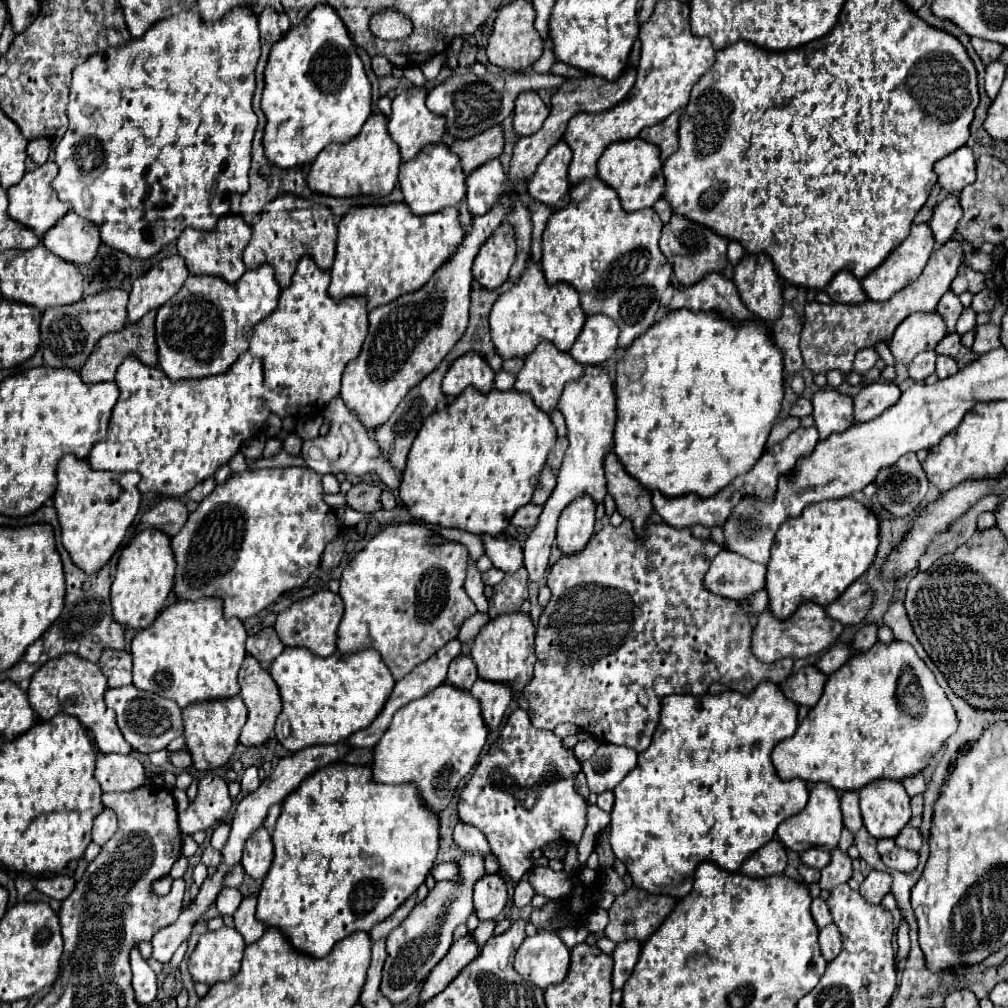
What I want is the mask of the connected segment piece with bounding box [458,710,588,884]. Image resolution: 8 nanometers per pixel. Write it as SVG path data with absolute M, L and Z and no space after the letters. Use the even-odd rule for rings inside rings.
M526 710L510 714L500 738L480 760L458 800L460 820L476 826L498 856L500 876L518 884L532 868L528 860L532 848L542 848L554 840L580 842L586 828L588 804L574 788L578 772L580 764L574 752L564 748L554 732L534 728Z

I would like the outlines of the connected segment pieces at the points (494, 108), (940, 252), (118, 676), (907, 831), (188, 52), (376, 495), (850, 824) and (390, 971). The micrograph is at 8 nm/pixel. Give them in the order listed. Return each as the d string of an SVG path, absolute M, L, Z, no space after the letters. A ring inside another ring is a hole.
M508 70L502 72L486 72L482 78L472 74L472 80L462 76L450 76L446 82L438 84L426 98L426 106L430 112L446 118L446 130L450 136L460 140L470 140L480 132L502 124L506 116L510 116L514 100L520 92L538 90L538 88L558 88L566 78L556 74L538 74L534 70L526 70L524 74L514 74Z
M948 240L944 246L932 252L928 264L924 266L918 280L906 284L886 302L872 302L866 300L858 306L844 306L844 304L818 304L810 302L804 308L804 328L800 338L800 350L804 356L804 366L812 372L828 372L840 370L844 376L850 374L852 362L858 350L876 346L878 342L890 340L898 324L914 312L934 312L942 294L950 288L958 266L964 260L962 244L956 240Z
M102 652L98 666L108 678L110 688L132 684L132 656L130 652Z
M912 826L902 828L902 832L896 836L896 846L910 848L910 850L920 850L920 846L922 846L922 834L920 834L920 830L912 828Z
M238 6L232 8L224 18L212 26L204 24L200 20L200 14L196 8L190 8L186 12L180 12L178 16L170 16L162 22L158 22L154 28L150 28L140 40L130 40L124 46L108 48L104 54L92 56L84 64L74 68L72 84L70 84L70 102L68 102L68 130L58 142L54 150L54 162L58 164L58 174L52 180L52 188L56 190L58 198L72 204L72 210L90 220L92 224L100 226L100 240L130 258L142 258L148 260L156 256L164 246L178 240L184 228L196 228L210 232L214 230L218 216L226 216L230 212L230 196L232 194L244 194L248 190L248 170L250 170L250 144L254 138L254 128L258 124L258 118L252 110L252 94L256 88L254 82L254 68L260 56L260 36L258 36L258 18L256 14L246 8ZM82 144L98 144L102 150L102 162L94 164L92 170L84 170L82 162L76 158L76 152Z
M360 482L360 484L352 486L352 490L346 494L346 506L352 510L358 510L358 512L366 512L366 514L378 512L382 508L380 494L382 494L382 490L378 486Z
M842 792L840 807L844 816L844 826L856 834L862 828L862 814L858 808L858 792Z
M462 852L458 858L458 874L462 878L462 884L452 884L448 880L436 882L436 886L428 892L428 896L422 902L416 902L416 906L410 910L410 914L404 918L404 922L394 928L386 938L386 962L382 972L382 992L384 996L396 1004L404 1002L430 974L430 970L446 956L450 950L454 938L452 932L456 926L466 924L468 916L474 912L472 906L472 888L474 884L486 876L484 858L482 854Z

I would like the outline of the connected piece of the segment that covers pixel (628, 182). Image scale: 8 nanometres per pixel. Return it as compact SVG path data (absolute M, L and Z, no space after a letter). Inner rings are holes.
M642 138L610 144L610 148L606 148L604 156L598 162L598 178L606 186L616 190L616 194L620 198L620 204L626 212L652 208L652 204L658 198L662 198L662 192L664 192L660 152L658 152L658 148L654 148L654 144L650 144Z

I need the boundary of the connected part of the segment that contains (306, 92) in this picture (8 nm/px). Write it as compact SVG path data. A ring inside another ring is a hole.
M318 4L302 24L272 46L260 108L266 116L264 154L282 170L310 164L328 144L346 144L360 132L372 114L372 90L356 46L334 8Z

